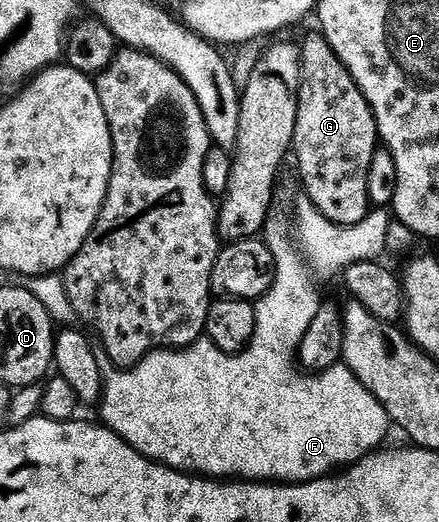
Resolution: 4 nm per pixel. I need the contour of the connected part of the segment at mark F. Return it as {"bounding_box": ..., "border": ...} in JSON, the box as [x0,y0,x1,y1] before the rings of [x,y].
{"bounding_box":[94,303,390,485],"border":[[[268,303],[256,305],[254,339],[242,353],[223,353],[218,351],[218,347],[214,347],[212,341],[201,339],[193,345],[185,345],[183,349],[162,349],[150,353],[132,368],[118,371],[117,366],[109,362],[104,348],[94,348],[94,359],[98,359],[98,367],[104,370],[104,396],[98,406],[98,412],[104,416],[103,424],[117,437],[121,437],[127,445],[137,449],[143,457],[159,461],[161,465],[166,465],[170,469],[178,469],[189,475],[203,475],[208,479],[239,479],[245,483],[303,485],[305,481],[316,481],[320,477],[327,477],[333,471],[361,461],[369,453],[377,452],[387,442],[384,440],[388,437],[388,429],[390,430],[390,418],[386,407],[378,403],[375,395],[356,378],[354,371],[350,371],[343,363],[332,365],[321,373],[301,371],[298,368],[298,354],[302,339],[308,330],[307,320],[288,321],[287,315],[280,313],[278,306],[264,304]]]}

